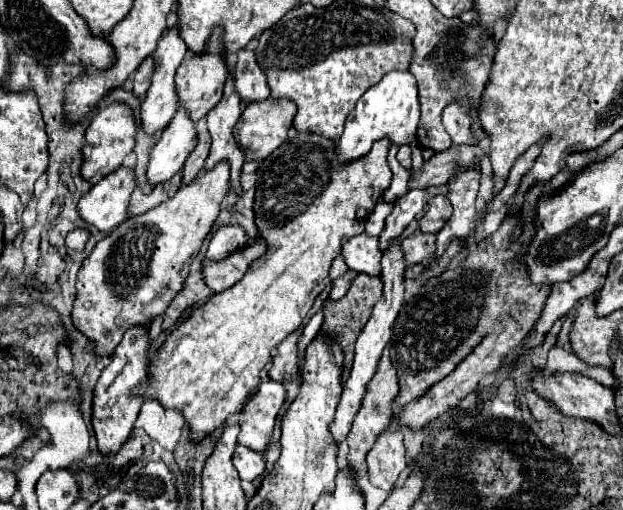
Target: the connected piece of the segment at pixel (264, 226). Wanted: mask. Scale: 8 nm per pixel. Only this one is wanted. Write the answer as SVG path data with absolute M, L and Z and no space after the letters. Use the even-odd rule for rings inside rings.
M299 133L293 141L283 143L265 161L261 161L257 169L253 211L259 239L267 245L265 257L251 261L241 281L237 281L231 289L215 293L205 305L197 307L187 321L169 333L149 363L147 381L133 389L133 395L141 397L143 403L155 399L165 409L177 409L185 417L193 443L201 443L219 425L223 425L231 413L237 413L249 393L257 389L259 373L269 361L271 349L301 325L315 297L327 287L329 267L341 253L341 241L365 231L365 219L373 213L377 199L391 183L391 169L387 165L389 147L391 145L385 145L385 141L377 141L373 143L373 149L361 157L361 161L353 161L353 165L341 169L337 165L337 157L333 157L331 139ZM357 209L365 209L367 215L359 219Z

